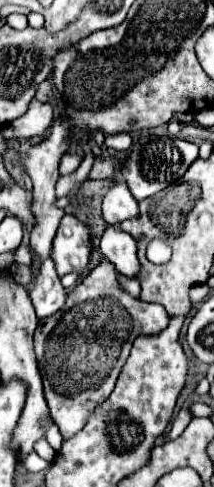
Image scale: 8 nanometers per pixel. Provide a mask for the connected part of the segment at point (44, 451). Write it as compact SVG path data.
M40 438L40 440L34 444L34 450L36 450L36 454L38 454L40 458L44 458L46 462L54 460L54 456L56 456L56 450L54 450L44 438Z

